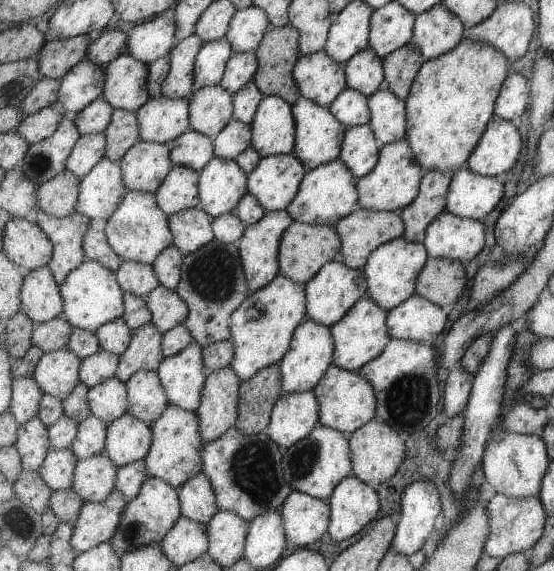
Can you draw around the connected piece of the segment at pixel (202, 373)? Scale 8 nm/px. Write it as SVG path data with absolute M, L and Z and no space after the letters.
M194 341L181 353L165 357L157 371L171 404L192 412L201 407L208 374L200 343Z

